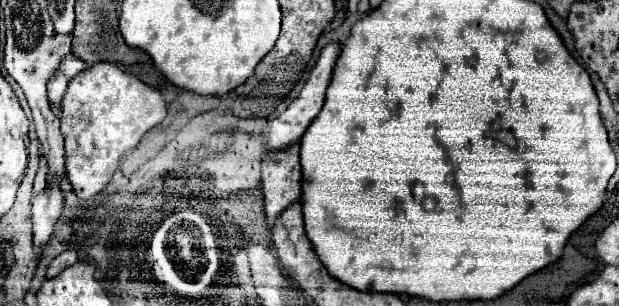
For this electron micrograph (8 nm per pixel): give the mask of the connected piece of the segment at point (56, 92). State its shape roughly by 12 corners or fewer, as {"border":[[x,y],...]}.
{"border":[[57,70],[47,85],[51,106],[60,106],[69,80]]}

